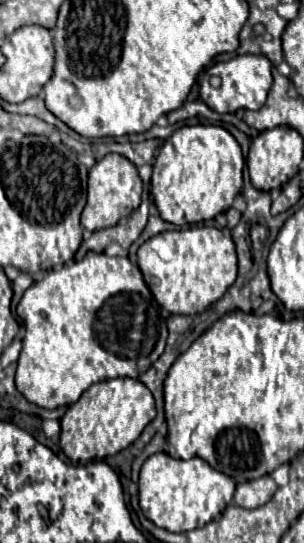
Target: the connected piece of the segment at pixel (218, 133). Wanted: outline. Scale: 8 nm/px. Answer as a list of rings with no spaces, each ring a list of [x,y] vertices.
[[[198,124],[198,126],[182,126],[182,128],[178,128],[178,130],[164,142],[164,146],[160,148],[160,154],[156,156],[151,177],[151,195],[154,196],[154,204],[156,204],[158,212],[160,212],[160,216],[162,216],[166,222],[172,222],[172,224],[176,224],[176,226],[184,226],[184,222],[196,224],[196,222],[212,220],[216,214],[226,212],[226,210],[232,206],[234,196],[240,192],[240,188],[242,188],[243,185],[243,169],[244,156],[240,144],[236,142],[236,138],[234,138],[228,130],[224,130],[224,128],[220,128],[220,126],[202,126],[202,124]]]

